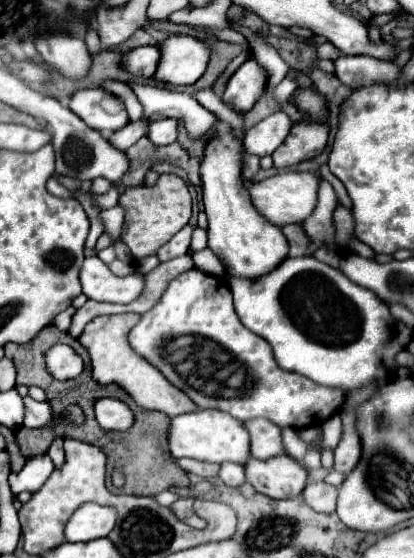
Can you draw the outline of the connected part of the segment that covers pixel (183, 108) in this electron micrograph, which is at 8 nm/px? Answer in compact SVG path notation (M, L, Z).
M129 81L127 85L143 105L143 117L147 117L149 121L167 117L181 119L185 121L191 137L207 137L207 133L211 133L217 123L217 117L201 107L193 95L141 85L135 81Z

